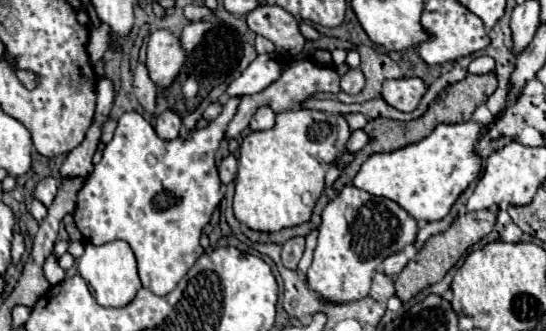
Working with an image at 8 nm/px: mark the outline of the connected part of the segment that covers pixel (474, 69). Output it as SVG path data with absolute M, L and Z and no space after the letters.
M481 55L481 57L475 57L469 65L469 73L475 73L475 75L483 75L483 73L489 73L495 69L495 61L493 57L489 55Z

